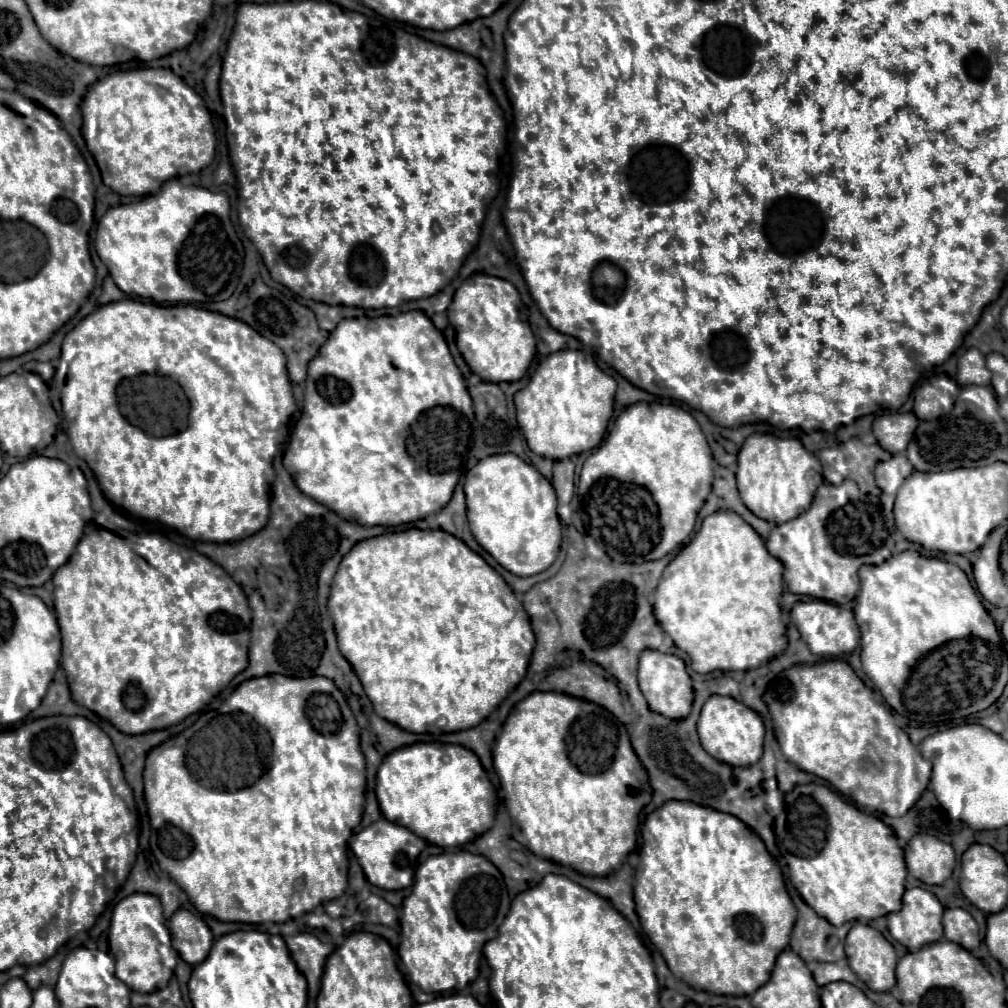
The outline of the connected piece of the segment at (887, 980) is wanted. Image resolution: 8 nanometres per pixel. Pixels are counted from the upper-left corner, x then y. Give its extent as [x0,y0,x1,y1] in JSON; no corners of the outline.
[845,924,897,992]

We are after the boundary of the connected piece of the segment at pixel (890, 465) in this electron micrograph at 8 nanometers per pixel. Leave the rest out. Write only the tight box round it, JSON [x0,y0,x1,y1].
[875,454,913,494]

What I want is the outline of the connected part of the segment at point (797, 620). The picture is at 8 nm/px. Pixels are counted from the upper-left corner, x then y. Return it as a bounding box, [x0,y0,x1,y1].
[791,600,859,656]

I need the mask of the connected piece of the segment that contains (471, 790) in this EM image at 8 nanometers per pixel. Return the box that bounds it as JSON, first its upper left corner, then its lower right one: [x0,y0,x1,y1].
[375,742,496,848]

